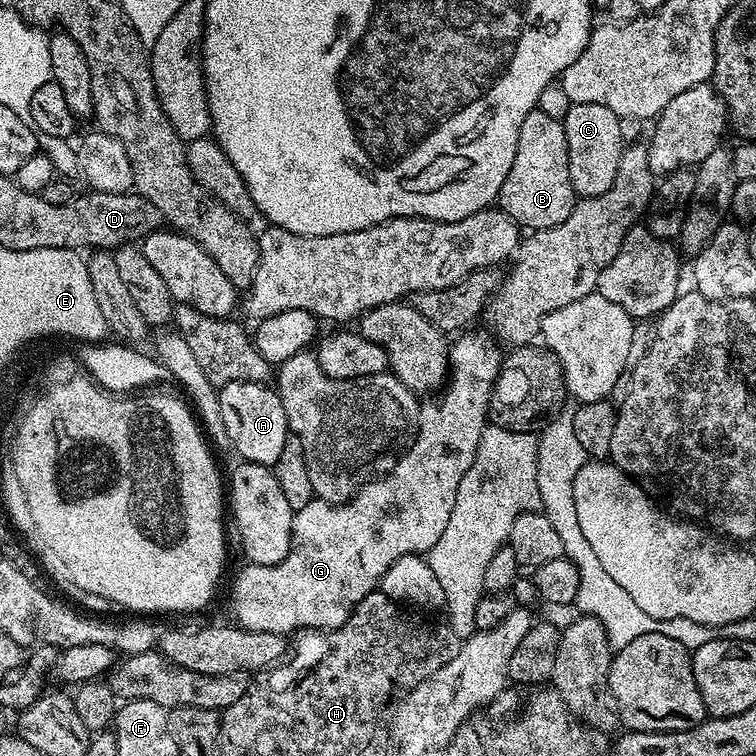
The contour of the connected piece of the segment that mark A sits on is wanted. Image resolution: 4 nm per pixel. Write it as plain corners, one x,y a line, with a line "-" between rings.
230,382
219,389
218,395
222,426
226,426
229,445
233,449
236,447
239,459
250,464
276,464
278,454
282,454
282,446
286,446
286,438
290,433
286,410
275,387
267,383

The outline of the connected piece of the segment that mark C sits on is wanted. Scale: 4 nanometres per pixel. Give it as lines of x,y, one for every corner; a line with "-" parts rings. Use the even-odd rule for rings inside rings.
582,102
573,104
568,108
562,121
566,134
566,146
568,147
568,161
570,162
570,182
577,197
601,196
614,186
614,178
618,176
618,166
624,157
626,141
621,117
610,110
610,106
598,106
598,102

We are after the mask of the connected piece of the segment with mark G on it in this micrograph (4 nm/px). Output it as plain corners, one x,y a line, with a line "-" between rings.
465,331
451,341
448,350
450,375
446,381
448,392
441,391
425,399
428,400
425,404
423,401
418,412
416,445
381,480
369,479
346,503
328,504
313,498
306,506
295,509
292,550
285,560
274,566
243,565
244,569
232,584
232,612
239,627
284,634
341,628
356,611
358,602
362,602
366,594
377,591
380,579
386,570
390,570
390,566
394,566
394,562
398,562
398,558
427,554
431,550
446,529
459,482
474,462
479,439
489,423
492,387
496,385
496,375
500,373
502,363
502,352
499,352
501,349
497,341
487,331
472,331

